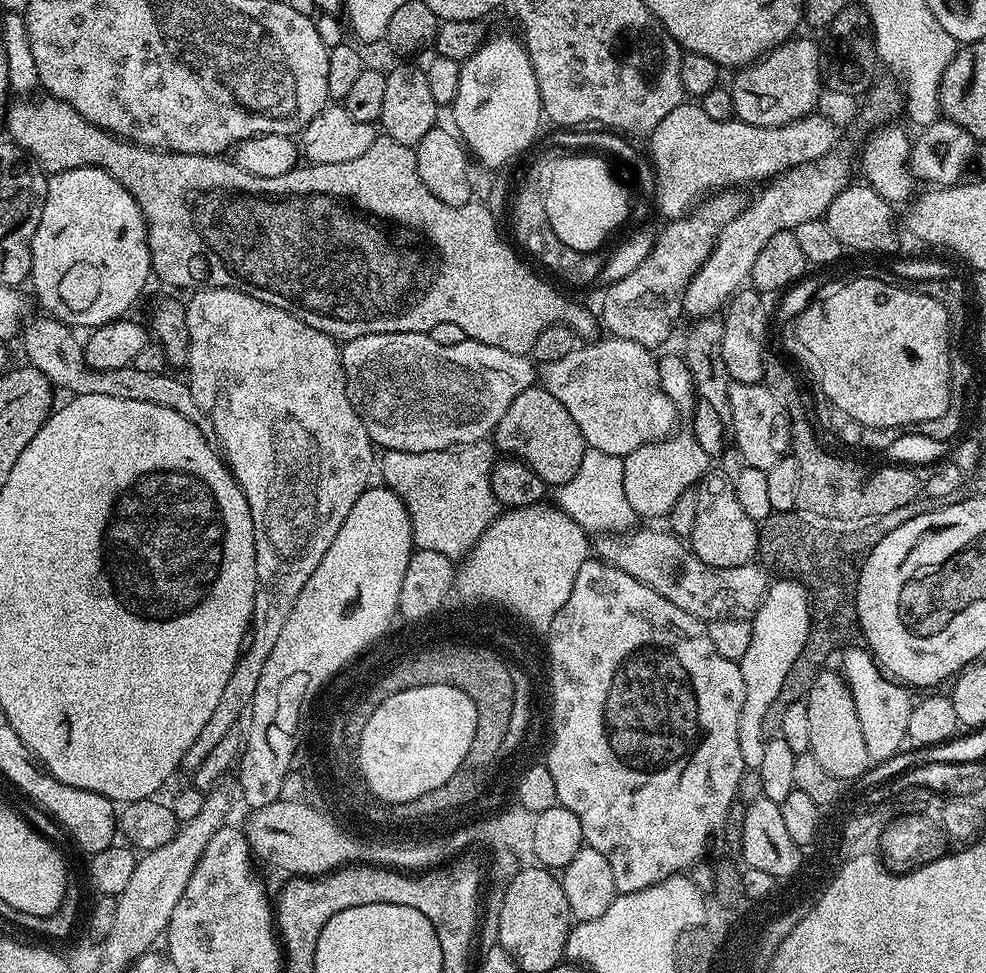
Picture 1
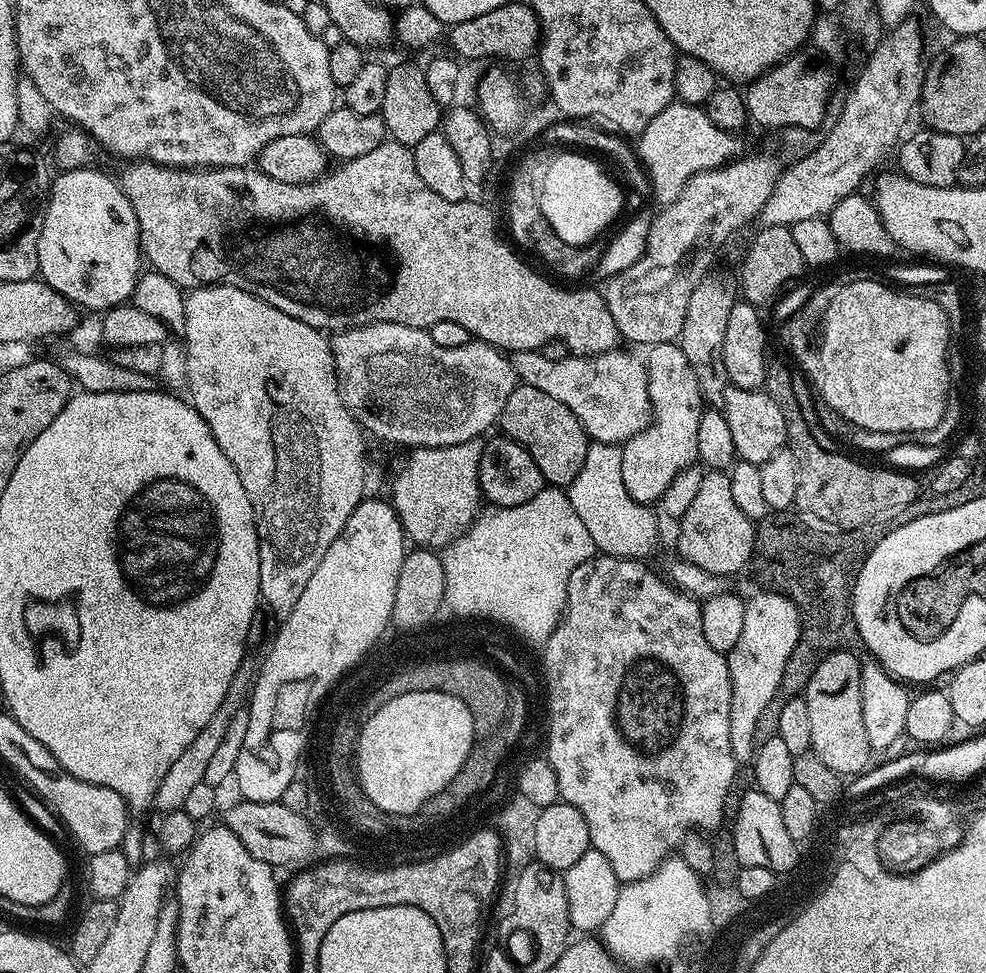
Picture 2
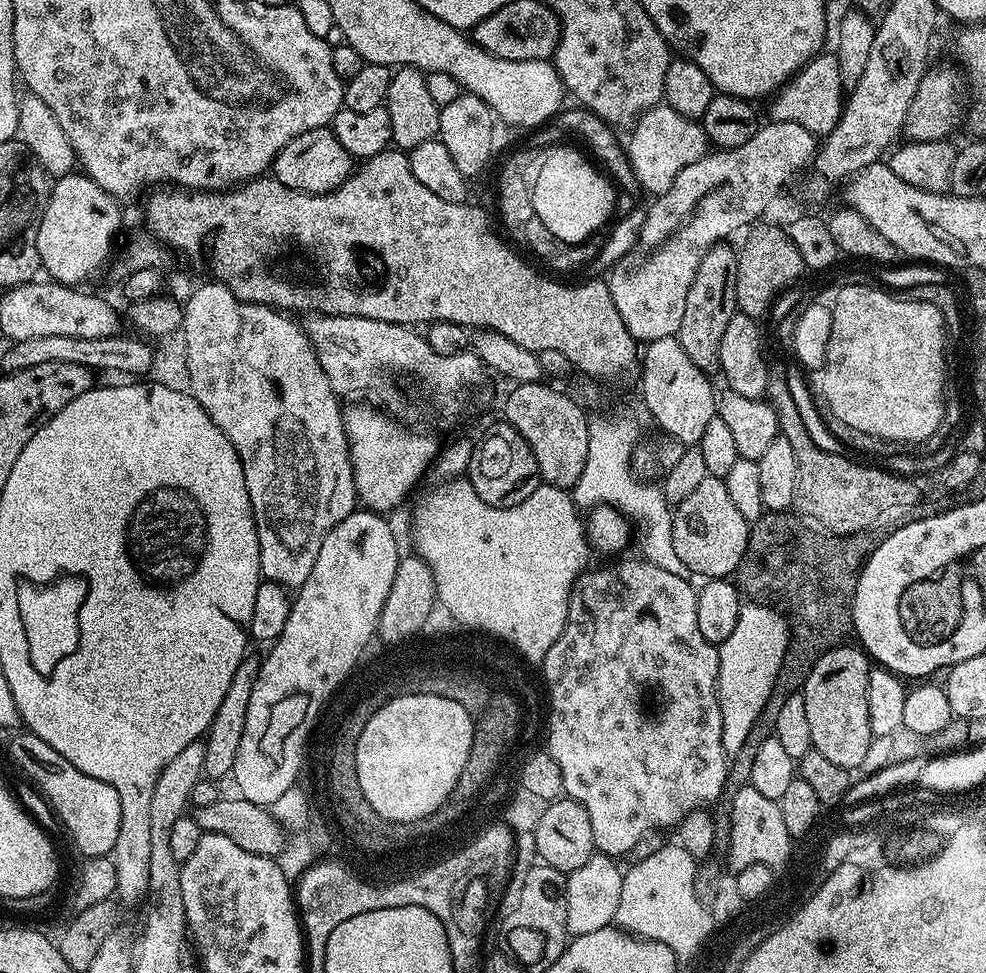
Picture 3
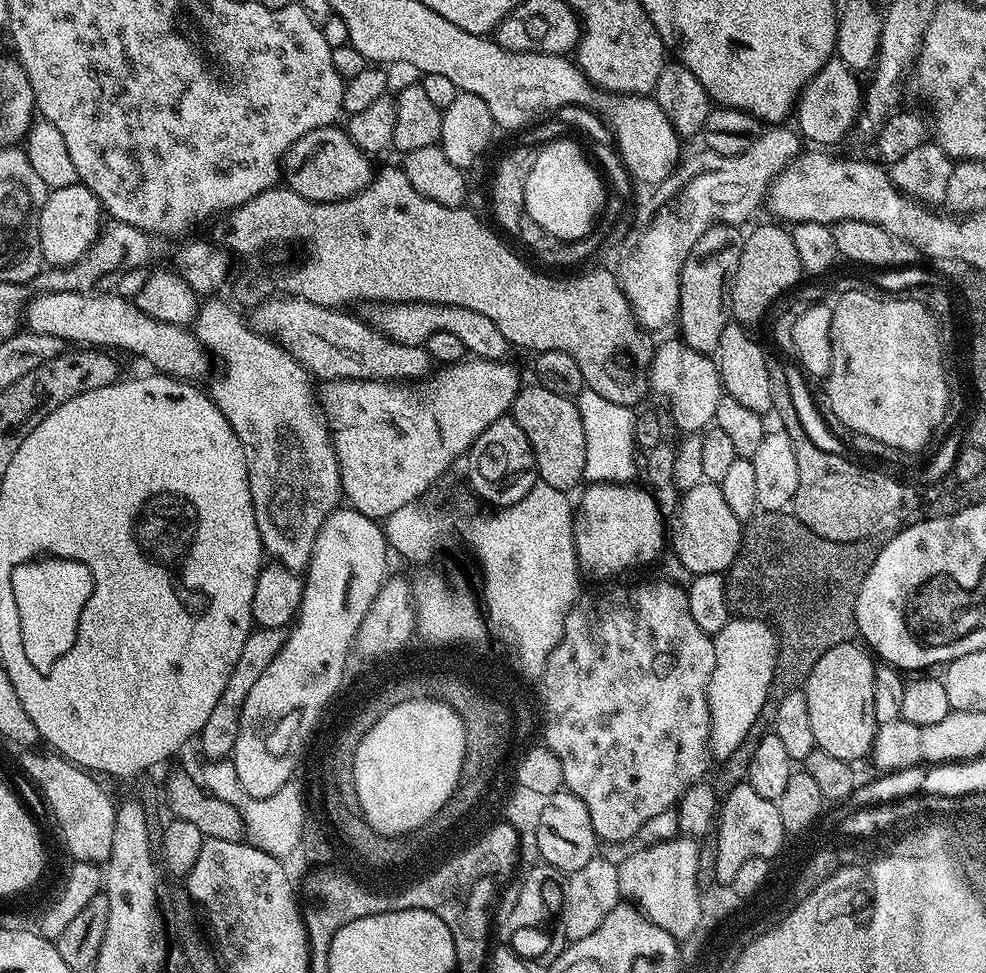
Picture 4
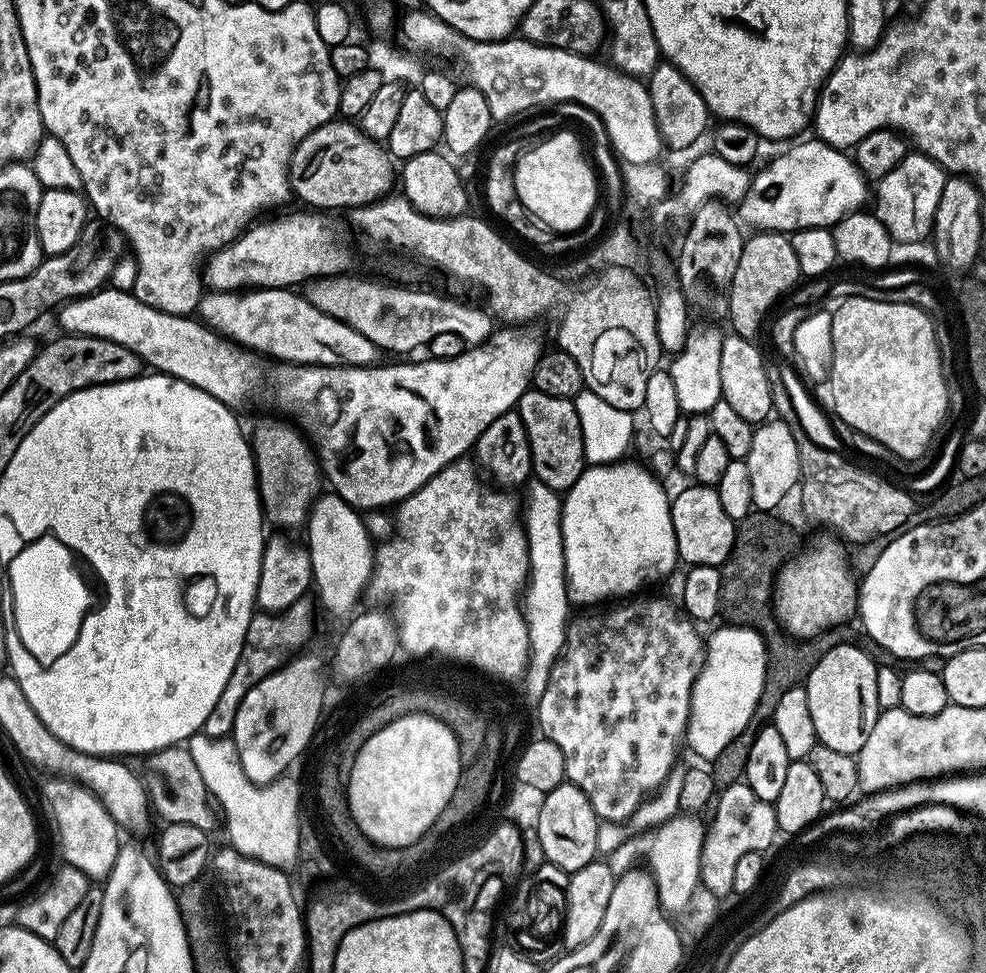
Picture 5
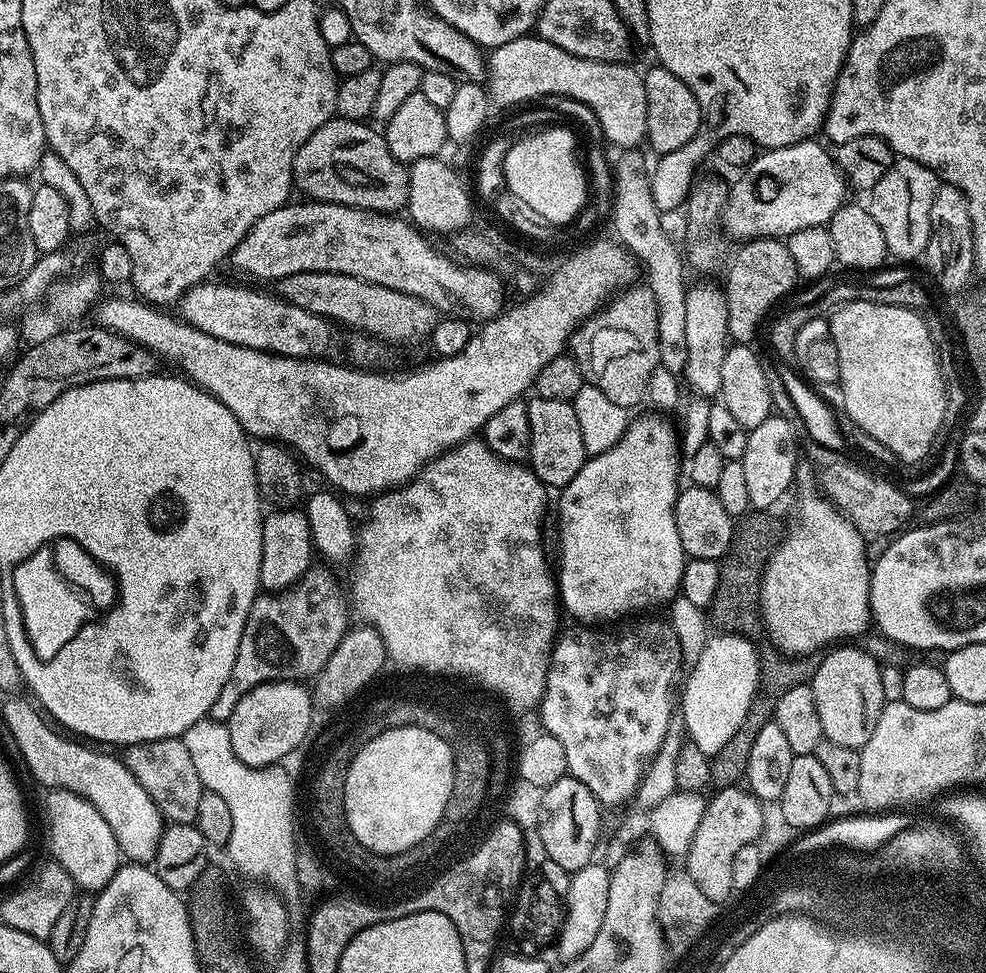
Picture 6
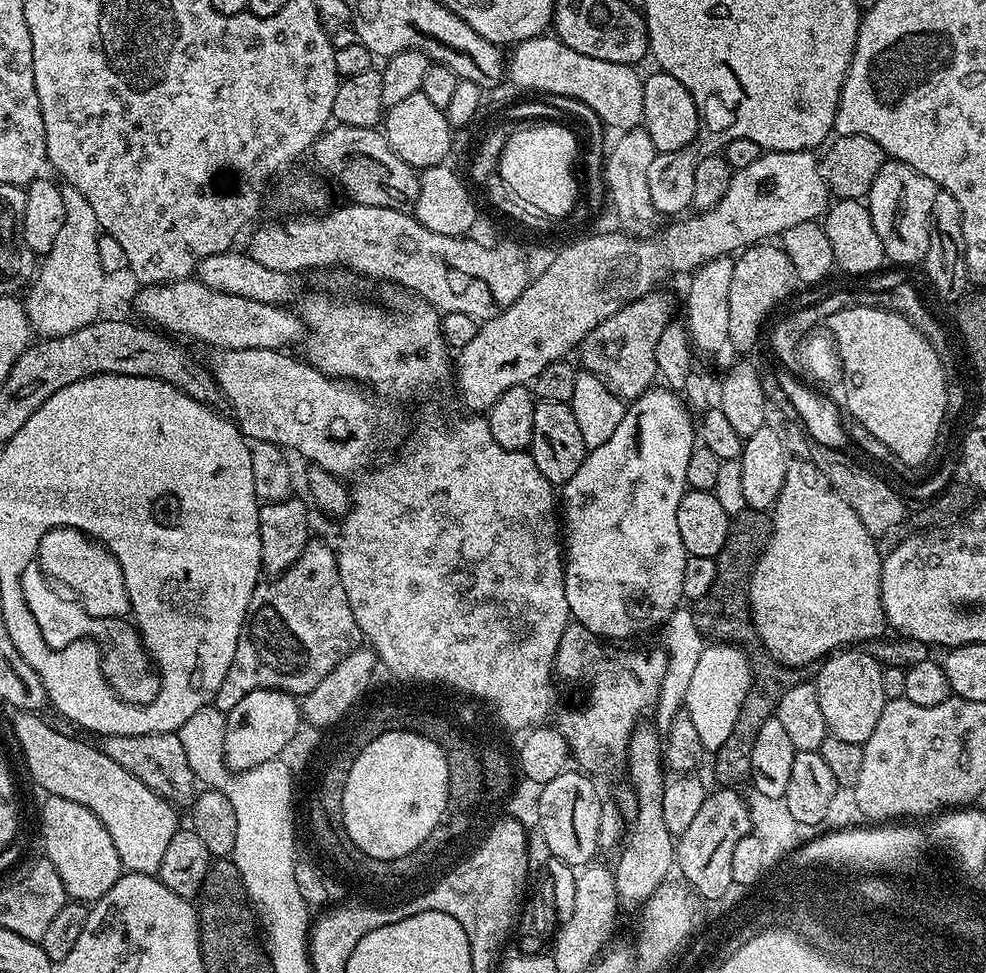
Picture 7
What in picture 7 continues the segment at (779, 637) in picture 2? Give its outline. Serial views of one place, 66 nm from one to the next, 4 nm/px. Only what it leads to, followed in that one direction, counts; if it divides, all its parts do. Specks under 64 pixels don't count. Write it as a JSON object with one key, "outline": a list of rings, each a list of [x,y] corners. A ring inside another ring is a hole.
{"outline":[[[712,642],[704,647],[698,666],[691,675],[684,710],[700,737],[705,751],[715,752],[726,742],[738,718],[748,687],[752,684],[752,665],[735,644]]]}

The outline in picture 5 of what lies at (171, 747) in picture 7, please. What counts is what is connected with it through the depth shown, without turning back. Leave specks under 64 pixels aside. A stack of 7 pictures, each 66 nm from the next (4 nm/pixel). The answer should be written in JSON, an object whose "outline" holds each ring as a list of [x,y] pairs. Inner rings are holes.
{"outline":[[[187,747],[163,748],[151,753],[146,763],[146,791],[151,811],[155,815],[157,812],[164,824],[198,826],[198,830],[215,833],[216,824],[218,828],[218,812],[208,795],[206,782],[202,782],[202,774],[198,774],[198,766],[194,766],[194,758],[190,758]]]}

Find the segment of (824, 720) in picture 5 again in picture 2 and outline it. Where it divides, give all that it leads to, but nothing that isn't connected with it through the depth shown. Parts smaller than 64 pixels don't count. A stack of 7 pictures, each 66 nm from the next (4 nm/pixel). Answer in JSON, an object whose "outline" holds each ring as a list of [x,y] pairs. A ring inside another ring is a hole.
{"outline":[[[852,650],[831,652],[814,670],[802,693],[810,717],[810,750],[842,778],[859,776],[874,756],[870,738],[866,738],[866,722],[862,722],[862,660],[856,654]]]}

